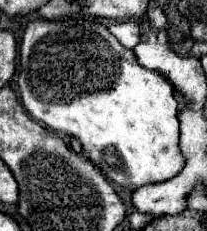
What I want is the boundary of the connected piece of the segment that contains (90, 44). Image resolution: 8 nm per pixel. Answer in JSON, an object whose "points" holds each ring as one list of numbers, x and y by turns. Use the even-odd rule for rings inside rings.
{"points":[[32,20,28,22,26,30,24,30,24,38,22,38,22,46,20,46,20,74,18,74,18,86,20,86,20,96,22,96,22,104,24,108,30,112,30,116,36,122,46,124,50,130,58,130,64,132,68,136,76,136,82,142,84,154,102,170,102,174,112,180,118,186,124,186,128,192,138,190,144,184,158,184,158,182,166,182,170,178,174,178,186,164,184,154,180,152,180,128,178,128,178,102,174,98,174,88,170,86,170,82,166,82,166,78,162,78,160,74,154,74,154,70,146,70,144,66,138,64,138,60,134,58,132,50,124,48,110,32,106,26,98,24,98,22,88,22,88,20]]}

